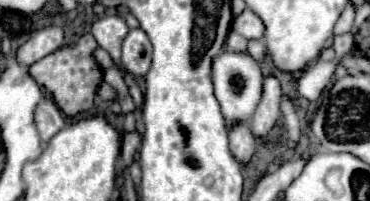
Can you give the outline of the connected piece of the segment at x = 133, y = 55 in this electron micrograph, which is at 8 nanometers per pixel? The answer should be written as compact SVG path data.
M141 28L129 30L129 34L123 40L123 52L121 62L127 72L131 72L135 78L143 78L147 70L151 68L151 40Z

